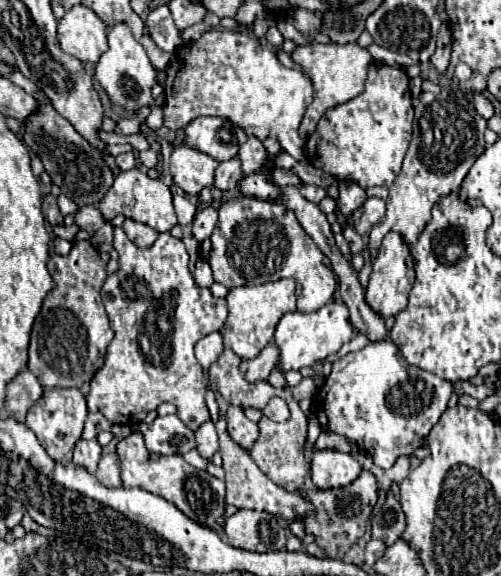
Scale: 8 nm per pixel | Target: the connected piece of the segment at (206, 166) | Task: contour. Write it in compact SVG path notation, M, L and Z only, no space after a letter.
M177 146L171 154L169 172L173 182L189 196L197 196L205 186L213 186L213 172L219 166L211 156L189 146Z

